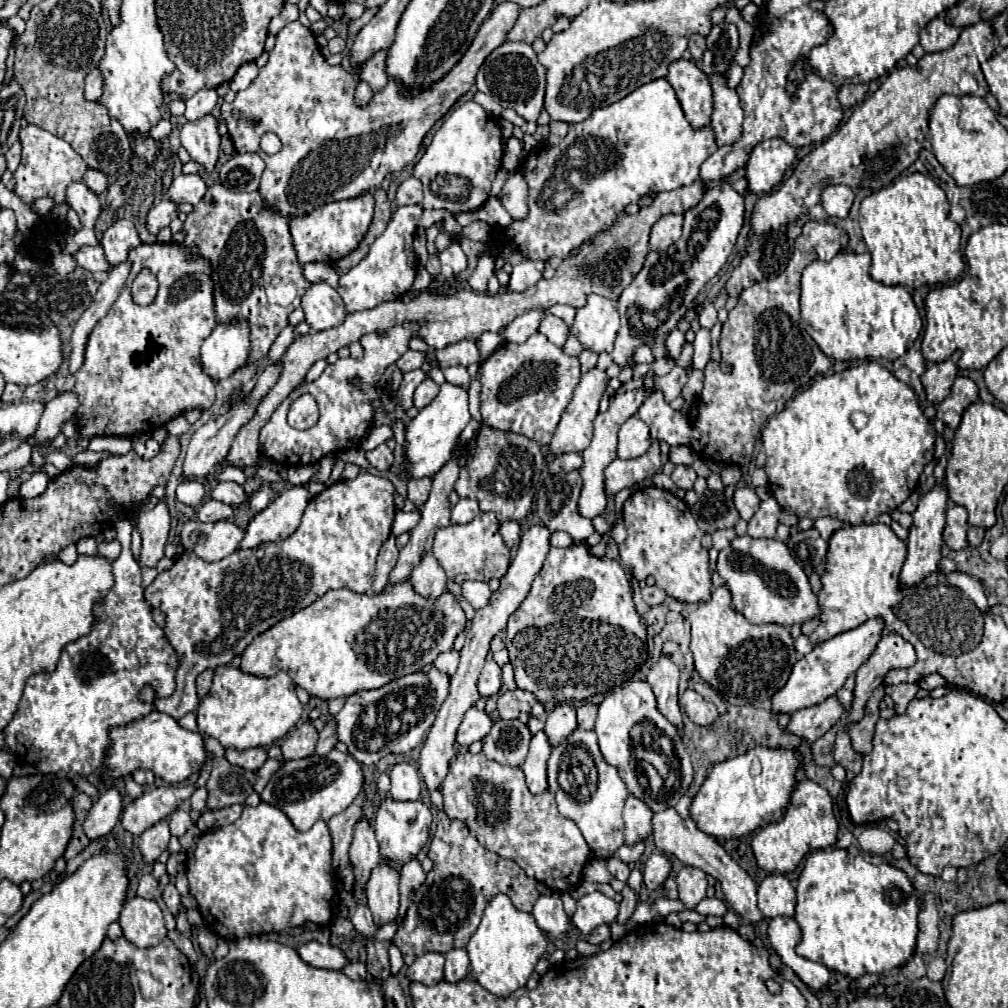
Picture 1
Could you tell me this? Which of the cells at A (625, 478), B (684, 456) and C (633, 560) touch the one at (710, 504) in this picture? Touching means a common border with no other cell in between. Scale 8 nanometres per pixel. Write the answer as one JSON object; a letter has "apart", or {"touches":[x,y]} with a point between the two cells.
{"A":"apart","B":"apart","C":{"touches":[695,520]}}

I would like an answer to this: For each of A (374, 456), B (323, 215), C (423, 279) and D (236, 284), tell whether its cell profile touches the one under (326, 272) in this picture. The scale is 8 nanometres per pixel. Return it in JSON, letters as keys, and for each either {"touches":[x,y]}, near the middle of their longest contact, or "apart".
{"A":"apart","B":{"touches":[318,261]},"C":"apart","D":{"touches":[303,275]}}

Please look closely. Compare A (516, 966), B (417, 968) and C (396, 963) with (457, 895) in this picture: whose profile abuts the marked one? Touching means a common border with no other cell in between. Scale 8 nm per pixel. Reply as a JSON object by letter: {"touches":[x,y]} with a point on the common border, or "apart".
{"A":{"touches":[485,908]},"B":{"touches":[425,953]},"C":{"touches":[399,951]}}

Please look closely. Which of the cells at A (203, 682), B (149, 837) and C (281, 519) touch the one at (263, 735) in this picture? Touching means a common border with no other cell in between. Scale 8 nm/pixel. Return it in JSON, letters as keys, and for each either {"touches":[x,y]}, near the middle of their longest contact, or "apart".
{"A":{"touches":[210,687]},"B":"apart","C":"apart"}

